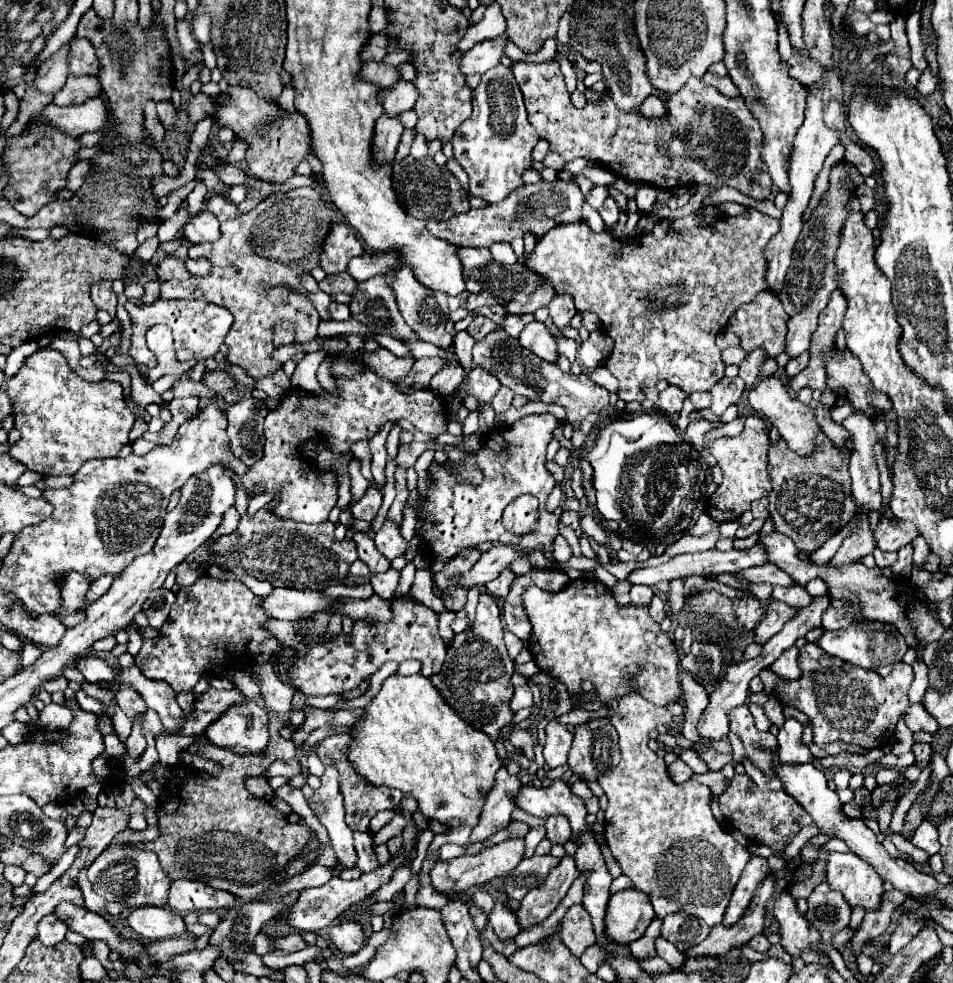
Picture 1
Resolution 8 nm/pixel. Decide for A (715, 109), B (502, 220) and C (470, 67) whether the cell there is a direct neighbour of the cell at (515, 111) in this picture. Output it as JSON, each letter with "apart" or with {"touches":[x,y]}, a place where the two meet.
{"A":{"touches":[524,103]},"B":{"touches":[506,196]},"C":{"touches":[490,68]}}

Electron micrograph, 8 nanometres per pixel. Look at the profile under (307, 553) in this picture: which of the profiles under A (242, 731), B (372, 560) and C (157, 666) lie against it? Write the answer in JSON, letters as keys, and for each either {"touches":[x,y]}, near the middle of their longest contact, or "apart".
{"A":"apart","B":{"touches":[355,548]},"C":{"touches":[192,584]}}

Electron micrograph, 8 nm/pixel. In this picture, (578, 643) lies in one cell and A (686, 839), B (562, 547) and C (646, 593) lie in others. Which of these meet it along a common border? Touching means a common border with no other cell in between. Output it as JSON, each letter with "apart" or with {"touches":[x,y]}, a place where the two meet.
{"A":{"touches":[643,698]},"B":"apart","C":{"touches":[641,605]}}

